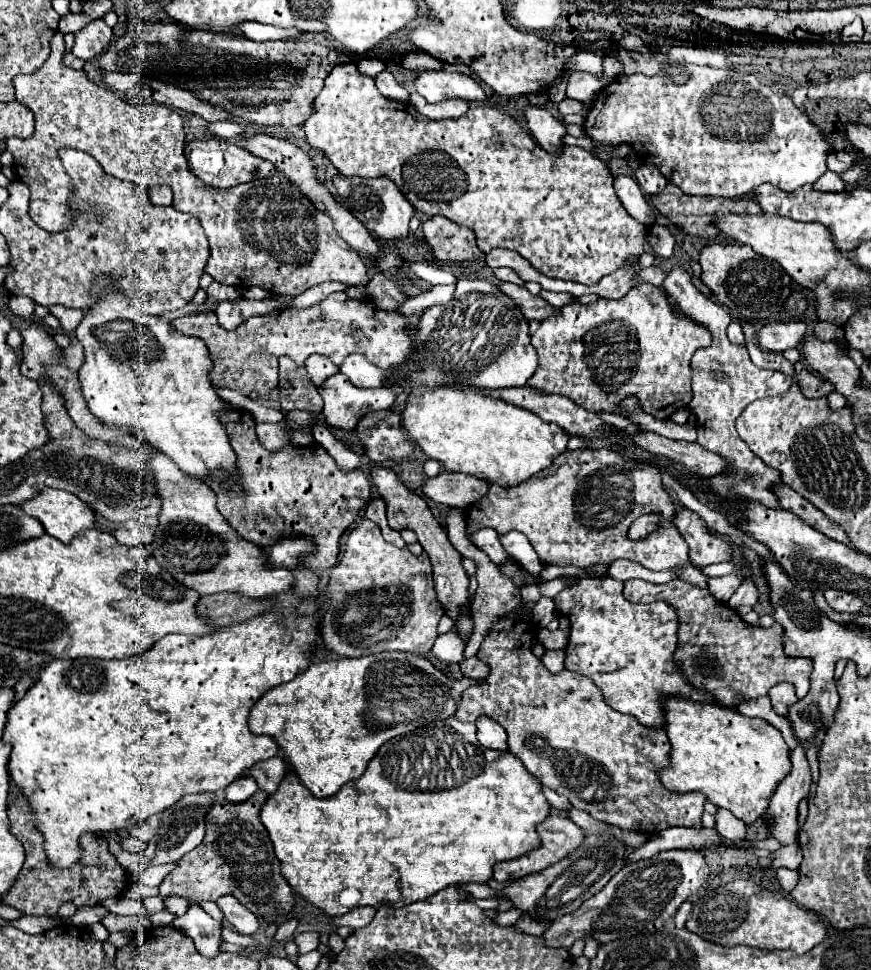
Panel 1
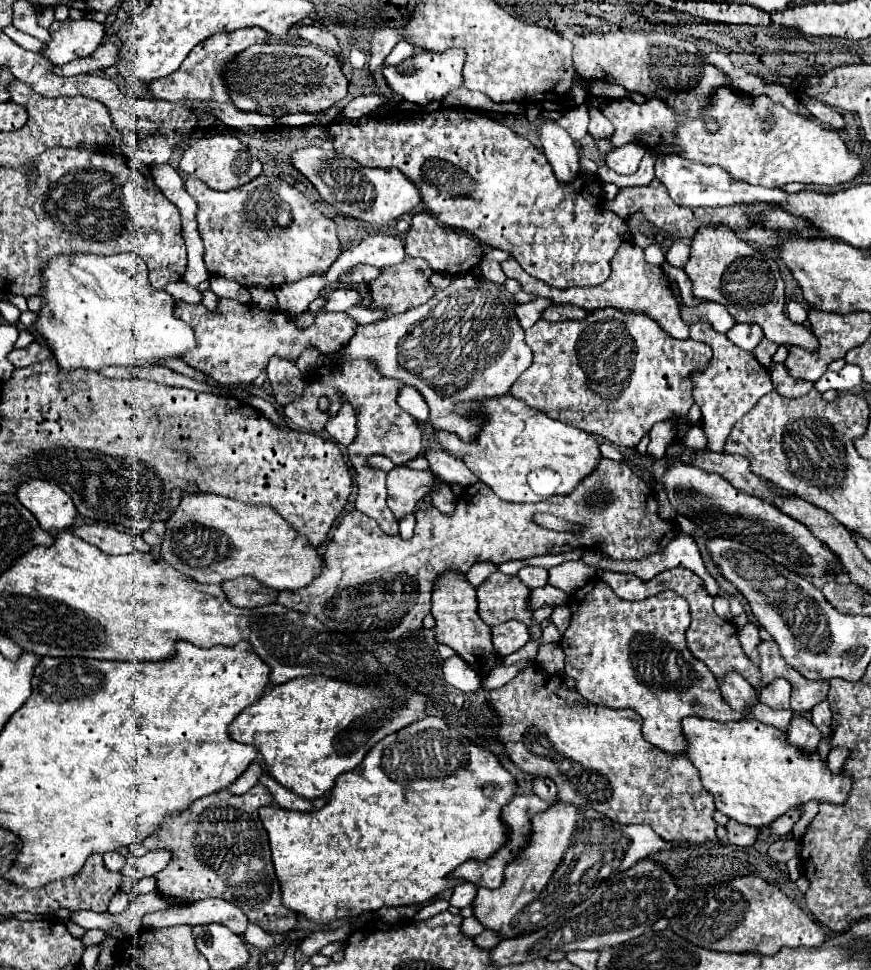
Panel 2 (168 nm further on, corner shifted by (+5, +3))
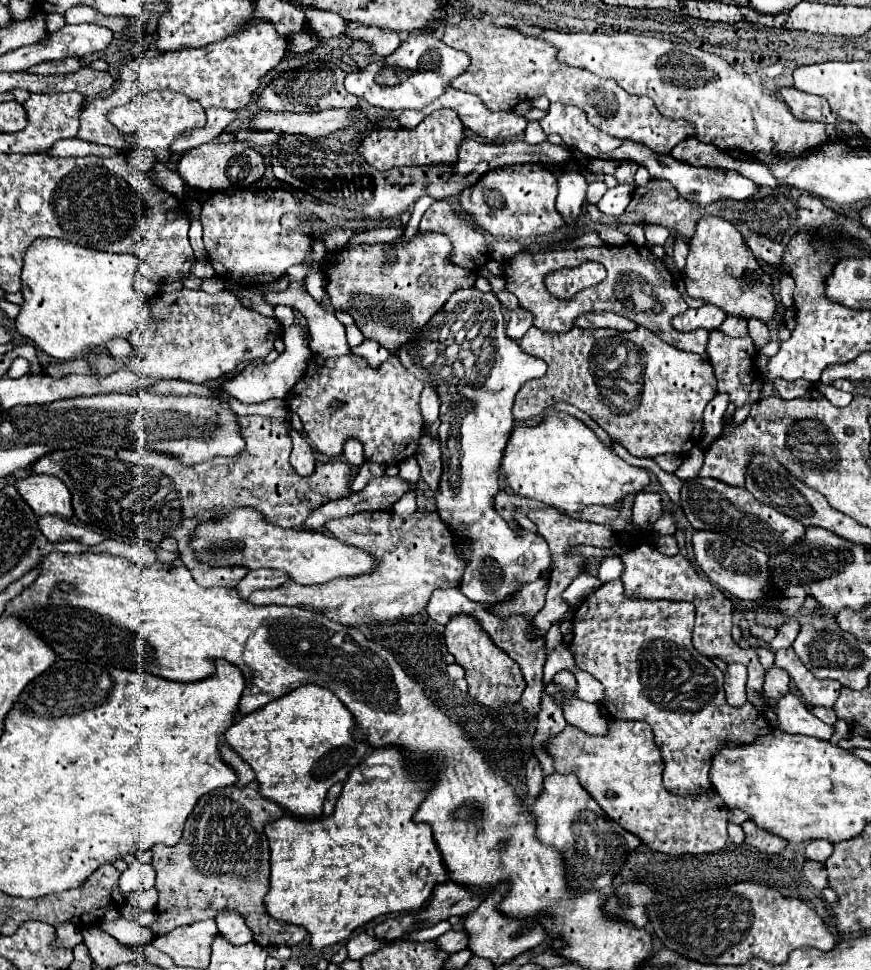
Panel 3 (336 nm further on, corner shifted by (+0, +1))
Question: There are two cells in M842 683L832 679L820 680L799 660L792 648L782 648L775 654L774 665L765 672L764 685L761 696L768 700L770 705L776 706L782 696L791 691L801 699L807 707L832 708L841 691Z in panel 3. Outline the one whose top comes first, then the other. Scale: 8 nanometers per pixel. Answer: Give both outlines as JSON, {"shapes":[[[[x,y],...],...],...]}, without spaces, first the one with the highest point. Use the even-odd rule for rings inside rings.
{"shapes":[[[[782,648],[775,654],[774,665],[789,674],[792,692],[807,707],[832,708],[841,691],[842,683],[832,679],[820,680],[799,660],[792,648]]],[[[773,665],[765,672],[764,685],[761,696],[768,700],[770,705],[776,706],[782,696],[792,691],[789,674],[777,665]]]]}

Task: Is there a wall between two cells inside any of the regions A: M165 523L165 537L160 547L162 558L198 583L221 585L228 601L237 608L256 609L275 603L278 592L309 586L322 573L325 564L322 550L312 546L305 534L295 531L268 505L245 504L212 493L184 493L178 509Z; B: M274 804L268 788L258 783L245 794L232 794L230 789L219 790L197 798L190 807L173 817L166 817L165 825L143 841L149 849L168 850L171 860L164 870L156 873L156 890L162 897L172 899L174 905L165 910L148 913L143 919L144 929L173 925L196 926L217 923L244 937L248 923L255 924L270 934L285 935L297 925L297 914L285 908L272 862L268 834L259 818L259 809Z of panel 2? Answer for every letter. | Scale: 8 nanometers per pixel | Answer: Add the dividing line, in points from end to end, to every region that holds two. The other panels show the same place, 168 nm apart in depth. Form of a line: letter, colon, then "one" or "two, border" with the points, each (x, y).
A: two, border (221, 585), (228, 579), (249, 575), (272, 587), (277, 592)
B: two, border (174, 904), (194, 902), (213, 896), (220, 897), (233, 903), (249, 921)

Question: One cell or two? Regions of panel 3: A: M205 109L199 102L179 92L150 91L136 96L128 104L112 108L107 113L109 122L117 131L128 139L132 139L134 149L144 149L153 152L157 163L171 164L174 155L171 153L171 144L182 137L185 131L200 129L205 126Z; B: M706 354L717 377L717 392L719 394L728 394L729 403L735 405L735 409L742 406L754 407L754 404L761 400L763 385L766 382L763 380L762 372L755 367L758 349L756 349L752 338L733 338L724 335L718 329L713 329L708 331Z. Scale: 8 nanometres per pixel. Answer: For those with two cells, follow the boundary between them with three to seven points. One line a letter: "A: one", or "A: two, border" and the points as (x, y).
A: one
B: one

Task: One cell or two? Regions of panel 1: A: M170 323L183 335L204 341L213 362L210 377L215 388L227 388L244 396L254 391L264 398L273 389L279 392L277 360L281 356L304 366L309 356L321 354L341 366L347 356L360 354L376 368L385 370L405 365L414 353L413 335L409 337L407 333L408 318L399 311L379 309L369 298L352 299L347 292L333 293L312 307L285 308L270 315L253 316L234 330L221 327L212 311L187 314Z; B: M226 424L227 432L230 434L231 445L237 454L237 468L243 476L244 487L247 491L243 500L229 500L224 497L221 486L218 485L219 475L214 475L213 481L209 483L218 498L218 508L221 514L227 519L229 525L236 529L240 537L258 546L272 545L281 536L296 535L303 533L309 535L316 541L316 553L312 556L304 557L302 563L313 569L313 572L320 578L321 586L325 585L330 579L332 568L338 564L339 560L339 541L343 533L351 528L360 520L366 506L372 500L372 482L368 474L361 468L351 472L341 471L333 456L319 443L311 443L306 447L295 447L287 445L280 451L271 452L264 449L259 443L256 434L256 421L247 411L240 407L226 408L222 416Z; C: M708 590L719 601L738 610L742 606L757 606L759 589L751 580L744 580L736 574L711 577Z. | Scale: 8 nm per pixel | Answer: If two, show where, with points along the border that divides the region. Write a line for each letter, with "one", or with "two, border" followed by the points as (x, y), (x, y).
A: one
B: one
C: two, border (743, 579), (730, 595), (727, 603)

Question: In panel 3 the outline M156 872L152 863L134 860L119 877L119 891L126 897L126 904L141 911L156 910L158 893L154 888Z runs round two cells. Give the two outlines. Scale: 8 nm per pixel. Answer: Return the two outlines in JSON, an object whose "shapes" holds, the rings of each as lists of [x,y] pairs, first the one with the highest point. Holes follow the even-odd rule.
{"shapes":[[[[134,860],[119,877],[119,891],[123,895],[140,891],[147,891],[153,888],[156,882],[156,872],[152,863],[146,864],[139,860]]],[[[154,887],[147,889],[147,891],[128,894],[125,897],[126,904],[129,904],[129,906],[136,906],[141,911],[154,911],[156,910],[156,904],[158,904],[158,893]]]]}

